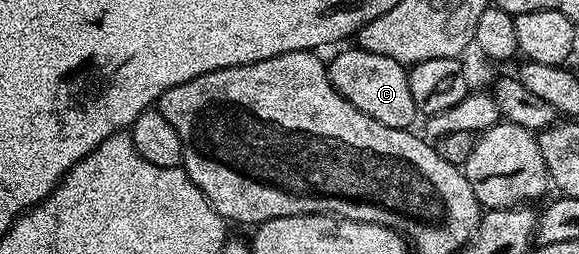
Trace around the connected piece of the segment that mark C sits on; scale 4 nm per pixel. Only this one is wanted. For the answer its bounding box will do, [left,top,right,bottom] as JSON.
[327,46,417,129]

